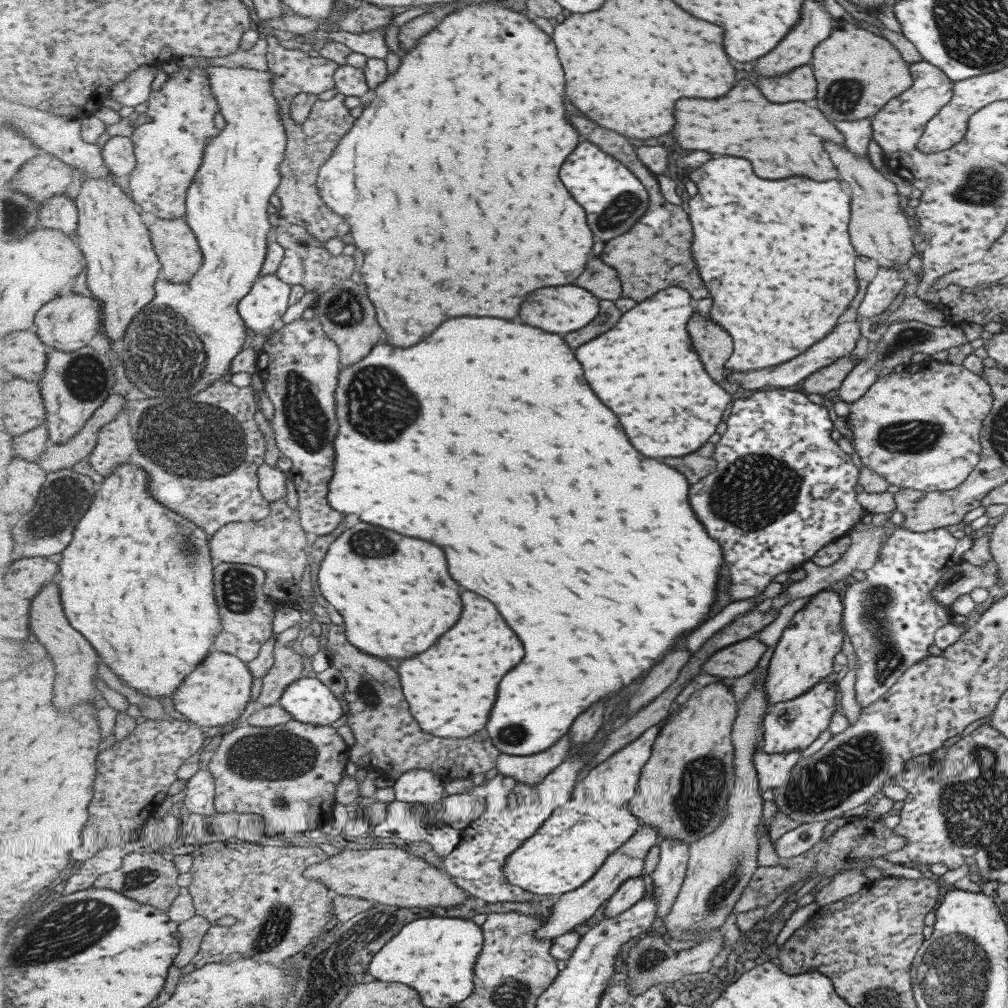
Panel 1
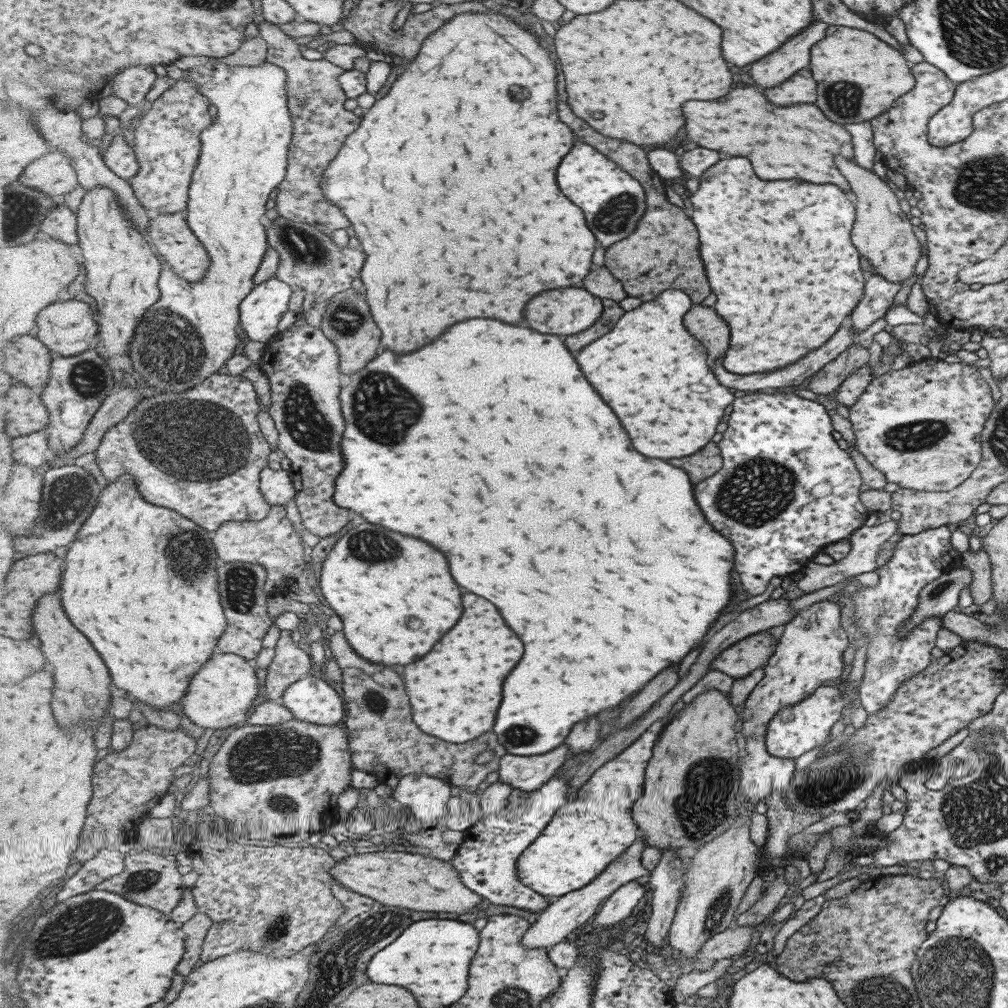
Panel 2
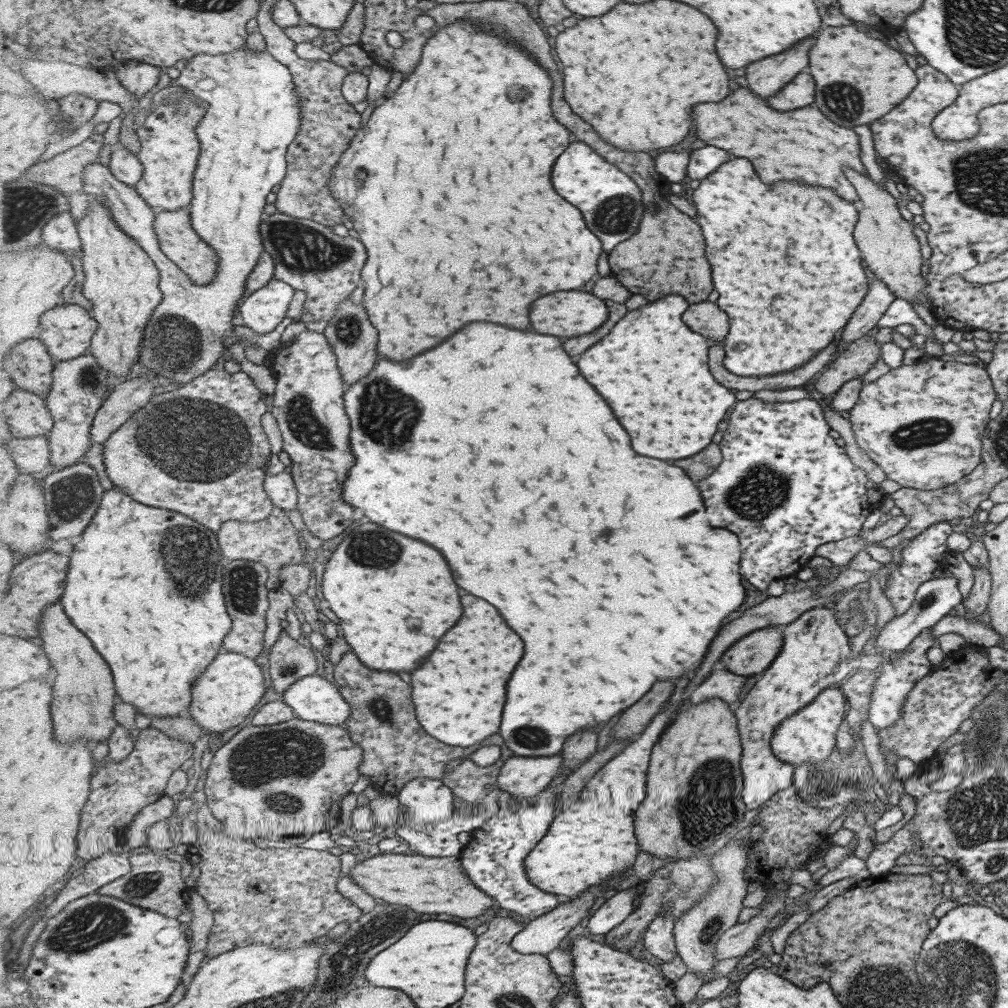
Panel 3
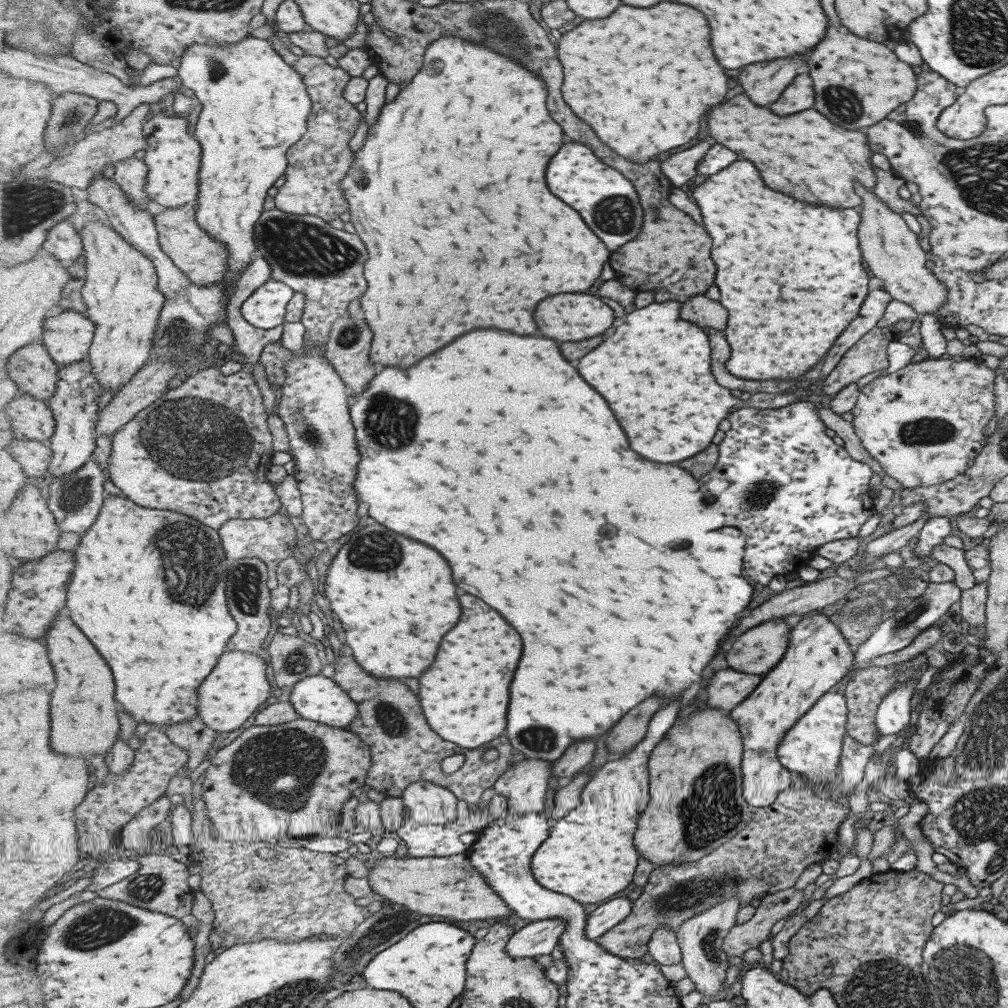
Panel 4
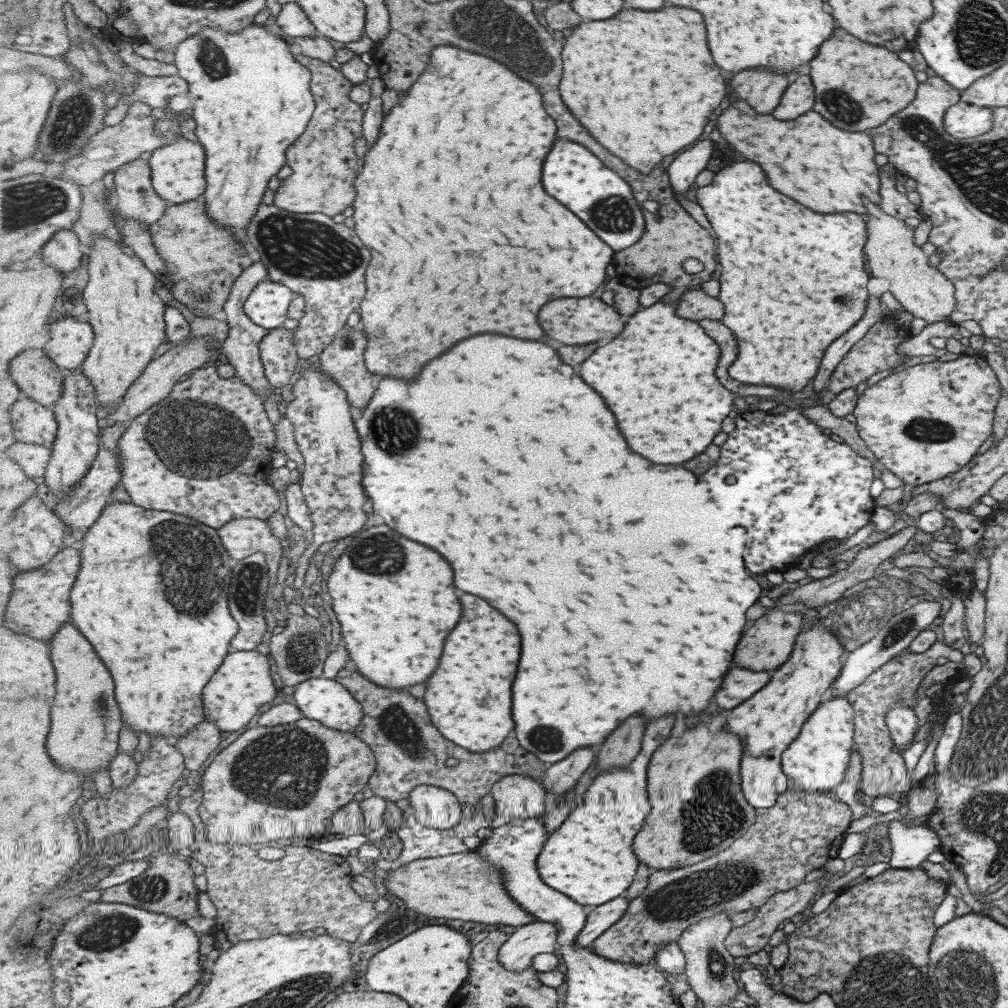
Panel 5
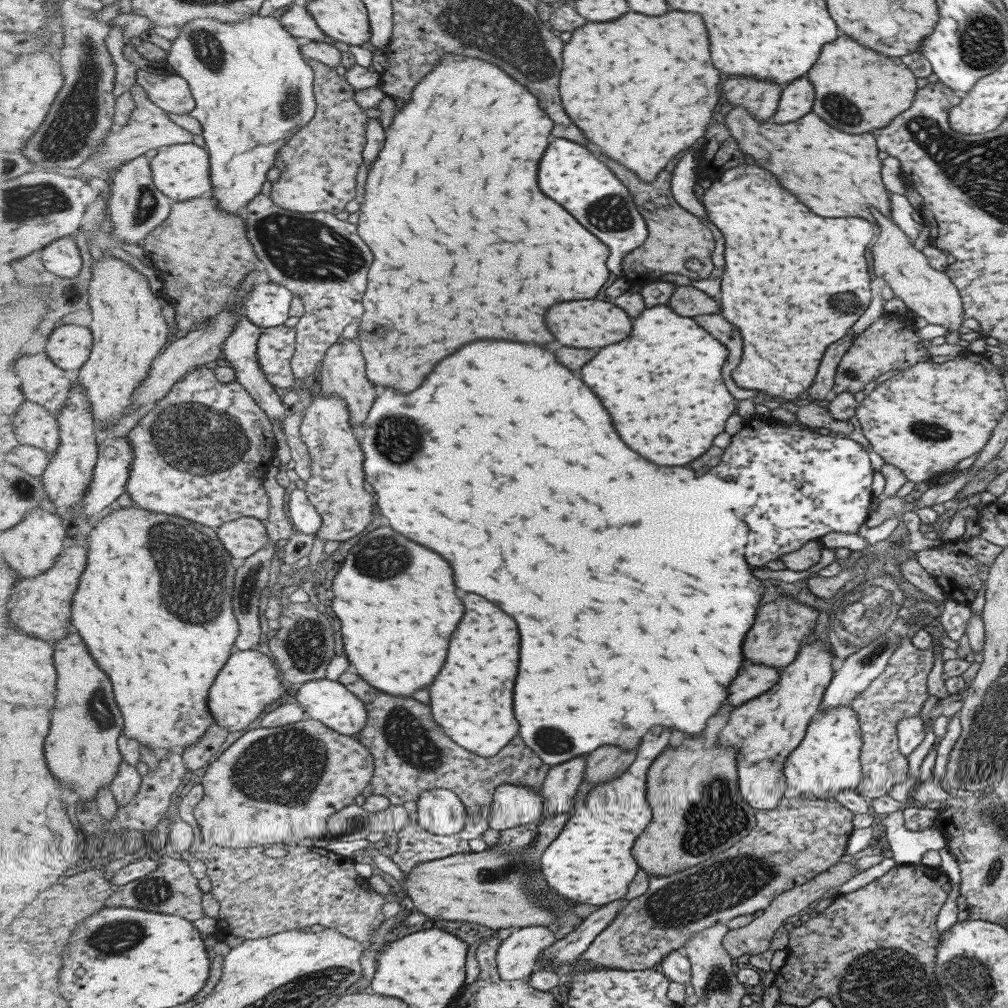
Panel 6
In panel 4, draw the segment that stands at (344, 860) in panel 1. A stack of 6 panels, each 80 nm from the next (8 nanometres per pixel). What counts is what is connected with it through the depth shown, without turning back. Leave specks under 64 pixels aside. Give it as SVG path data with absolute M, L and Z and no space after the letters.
M467 854L447 857L385 858L368 870L367 877L375 896L411 908L427 916L453 916L457 920L489 920L514 914L510 906L491 889L486 878L471 865Z

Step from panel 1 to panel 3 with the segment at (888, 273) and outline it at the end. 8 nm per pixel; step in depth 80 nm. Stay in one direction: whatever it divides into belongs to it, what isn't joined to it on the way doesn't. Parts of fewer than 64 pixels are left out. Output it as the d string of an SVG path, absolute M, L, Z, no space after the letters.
M879 279L873 280L868 284L867 292L861 299L858 307L855 308L853 314L847 319L843 326L842 337L837 343L835 353L831 355L831 361L825 366L829 366L831 362L835 362L835 358L843 352L845 348L855 339L862 338L868 330L876 326L881 315L886 308L893 302L896 296L891 292L884 282Z

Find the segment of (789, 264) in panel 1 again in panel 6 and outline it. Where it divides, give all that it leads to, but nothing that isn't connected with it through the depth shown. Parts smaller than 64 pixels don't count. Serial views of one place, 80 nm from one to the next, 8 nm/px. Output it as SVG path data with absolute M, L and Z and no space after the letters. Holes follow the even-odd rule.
M739 166L739 168L733 168L731 172L725 172L719 180L715 180L715 184L711 184L711 188L705 192L703 196L703 204L709 212L709 218L719 226L719 230L723 232L725 236L725 258L727 258L727 270L723 274L723 292L719 294L719 301L722 304L723 316L733 322L741 334L743 334L743 340L745 340L745 352L743 352L743 360L741 364L735 368L733 372L733 378L737 380L739 386L743 388L751 388L751 391L758 390L763 394L769 396L775 396L782 398L783 401L789 401L798 399L798 396L807 390L812 383L814 383L815 370L817 370L817 364L819 364L819 358L823 356L825 348L839 340L842 336L849 333L849 328L853 326L853 322L864 313L867 305L870 303L871 292L869 291L869 272L867 272L867 262L865 261L865 250L867 250L867 244L875 237L875 227L872 222L867 220L861 220L861 218L853 218L853 216L847 216L847 218L821 218L821 216L815 216L813 212L809 212L797 198L793 198L787 190L783 190L777 180L763 168L755 168L755 166ZM837 294L849 294L849 302L853 304L853 298L855 298L855 308L851 306L851 312L845 312L845 310L839 310L835 308L835 304L831 302Z

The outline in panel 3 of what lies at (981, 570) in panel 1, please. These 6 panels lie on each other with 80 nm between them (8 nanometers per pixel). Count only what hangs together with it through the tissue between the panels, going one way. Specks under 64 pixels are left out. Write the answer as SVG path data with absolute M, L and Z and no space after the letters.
M953 575L939 577L921 583L915 591L911 606L899 616L893 617L887 622L875 639L875 652L895 652L903 650L916 636L920 630L932 627L943 616L952 612L952 608L962 602L961 593L958 591L956 578Z

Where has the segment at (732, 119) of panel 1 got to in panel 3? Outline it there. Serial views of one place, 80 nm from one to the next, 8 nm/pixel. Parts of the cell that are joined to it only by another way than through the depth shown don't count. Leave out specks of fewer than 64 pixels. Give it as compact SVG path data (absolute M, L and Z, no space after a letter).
M741 88L727 96L723 102L699 104L695 108L697 136L709 146L725 148L727 152L755 160L755 172L767 180L767 184L777 180L795 180L813 186L833 188L843 200L857 200L855 190L845 180L841 168L853 168L866 175L859 160L859 144L853 130L839 128L829 122L817 108L799 108L795 112L771 110L759 96L749 88Z

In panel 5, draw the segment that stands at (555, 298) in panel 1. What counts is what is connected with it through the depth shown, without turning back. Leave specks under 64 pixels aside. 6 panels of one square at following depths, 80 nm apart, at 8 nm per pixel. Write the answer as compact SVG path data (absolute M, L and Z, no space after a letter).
M563 298L553 300L547 308L543 308L543 328L547 328L551 338L563 344L589 344L605 338L605 334L621 334L625 322L613 306L599 298Z

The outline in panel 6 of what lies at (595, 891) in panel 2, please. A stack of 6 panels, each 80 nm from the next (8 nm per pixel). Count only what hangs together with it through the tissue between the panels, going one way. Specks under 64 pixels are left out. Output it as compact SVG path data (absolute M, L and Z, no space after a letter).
M545 925L515 929L498 950L498 970L502 979L525 979L539 971L537 960L559 938L555 928Z

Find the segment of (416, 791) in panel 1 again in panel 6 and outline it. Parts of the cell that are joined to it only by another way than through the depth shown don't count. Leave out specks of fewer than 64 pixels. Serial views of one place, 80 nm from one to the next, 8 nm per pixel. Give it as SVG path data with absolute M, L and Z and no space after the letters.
M451 789L424 790L419 797L419 822L437 836L453 836L465 829L466 804Z

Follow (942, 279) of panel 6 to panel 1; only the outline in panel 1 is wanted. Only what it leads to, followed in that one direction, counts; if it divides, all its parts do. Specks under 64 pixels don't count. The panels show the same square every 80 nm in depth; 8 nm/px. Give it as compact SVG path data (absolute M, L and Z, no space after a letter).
M827 142L825 150L829 152L829 160L835 164L837 172L839 172L839 180L847 184L849 192L851 192L851 216L849 216L849 242L853 244L857 255L866 256L866 258L873 258L877 261L879 267L895 267L901 272L907 270L906 262L911 256L911 253L918 251L920 245L918 239L909 231L909 224L905 215L900 208L900 197L895 191L895 184L887 177L875 169L867 156L860 157L859 155L849 152L847 148L841 148L837 144Z

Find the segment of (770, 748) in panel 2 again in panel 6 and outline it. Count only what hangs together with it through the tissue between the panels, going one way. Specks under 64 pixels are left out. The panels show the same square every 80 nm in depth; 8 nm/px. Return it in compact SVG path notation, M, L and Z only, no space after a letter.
M850 706L820 710L819 716L807 724L801 742L783 762L783 775L787 778L785 798L807 795L809 798L833 800L839 791L853 789L861 780L859 753L861 733L856 712Z

